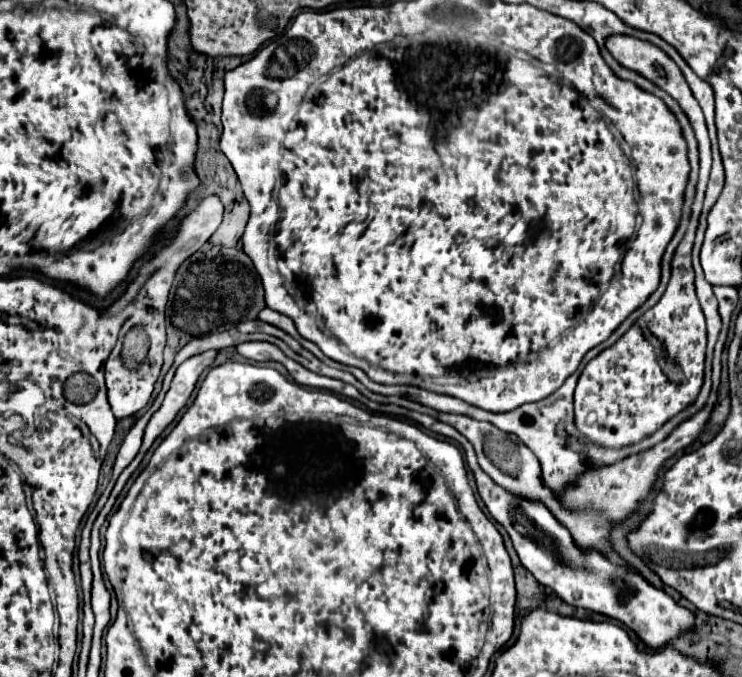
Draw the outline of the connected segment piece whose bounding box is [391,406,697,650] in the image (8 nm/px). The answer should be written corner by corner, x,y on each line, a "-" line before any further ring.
391,406
391,414
411,418
413,422
421,424
423,428
437,432
437,434
443,434
447,438
453,438
463,446
465,456
467,456
467,464
475,474
479,496
485,502
489,514
509,532
513,546
515,546
515,552
521,558
521,564
543,586
553,588
561,600
565,600
571,606
599,612
603,616
619,620
621,624
631,628
647,648
653,648
653,650
665,646
667,642
671,642
671,640
675,640
687,632
693,632
693,628
697,626
697,618
689,608
679,606
667,592
657,590
643,576
629,572
625,568
617,568
615,564
609,564
601,554
597,554
597,552
583,554
573,544
569,530
565,526
561,526
543,504
523,500
523,512
517,512
521,498
505,492
501,486
497,486
481,470
481,466
477,464
477,454
475,454
471,442
463,434
459,434
453,426
443,424
443,422
439,422
427,414
411,412
411,410
401,406

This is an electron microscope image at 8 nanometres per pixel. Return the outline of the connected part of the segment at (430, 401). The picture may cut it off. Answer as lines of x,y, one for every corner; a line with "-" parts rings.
713,150
711,178
709,178
709,186
707,186
707,194
705,194
705,204
703,204
703,214
701,214
701,222
699,222
701,226
699,226
699,230
697,230
697,240
695,240
695,248
693,248
693,266
695,266
697,298
699,298
699,302
701,302
701,308
703,308
703,314
705,314
705,320
707,320
707,362
705,362
705,370
707,370
707,372
705,372
705,384
703,384
703,388
701,388
701,396
697,396
697,400
695,400
689,408
685,408
685,412
679,412
677,416
673,416
673,420
669,420
667,424
663,424
663,426
657,430
657,434
649,436
649,440
643,440
641,444
633,444
633,446
629,446
629,448
619,448
619,450
601,448
601,446
593,444
591,440
583,438
583,436
573,428
573,390
575,390
575,384
577,384
577,378
579,378
581,370
585,368
585,364
587,364
591,358
595,358
599,352
603,352
605,348
609,348
609,346
611,346
615,340
619,340
629,328
619,326
619,328
611,334
611,338
605,340
605,344
599,344
597,348
593,348
593,350
583,358
583,362
581,362
581,366
577,368
577,372
573,372
573,374
565,380
565,384
563,384
557,392
553,392
551,396
547,396
547,398
543,398
543,400
539,400
539,402
523,404
523,406
519,406
519,408
515,408
515,410
511,410
511,412
505,412
505,414
493,414
493,412
485,412
485,410
481,410
481,408
477,408
477,406
471,406
471,404
459,400
459,398
445,396
445,394
435,394
435,392
421,390
421,388
415,388
415,386
383,386
383,384
377,384
377,382
369,380
369,378
365,376
365,372
361,372
361,370
357,370
357,368
353,368
353,366
343,366
343,364
337,364
335,360
329,360
329,358
317,348
317,344
313,344
313,342
305,340
303,336
299,336
299,332
295,330
291,318
283,316
283,314
277,314
277,312
271,310
271,308
263,308
263,310
259,312
259,320
269,322
269,324
273,324
273,326
285,330
287,334
291,334
303,348
307,348
309,352
313,352
313,354
315,354
319,360
323,360
327,366
337,368
337,370
351,372
361,384
365,384
365,386
367,386
371,392
375,392
375,394
383,394
383,396
395,394
395,396
403,396
403,398
409,398
409,400
413,400
413,402
425,404
425,406
429,406
429,408
433,408
433,410
437,410
437,412
461,414
461,416
469,416
469,418
473,418
473,420
487,420
487,422
495,424
499,430
519,436
519,440
521,440
525,446
529,446
529,448
535,452
535,456
539,458
541,468
543,468
543,480
545,480
545,484
551,488
551,492
553,492
555,496
563,496
563,494
569,490
569,486
571,486
577,478
581,478
585,472
589,472
589,470
593,470
593,468
599,468
599,466
615,464
615,462
619,462
619,460
623,460
623,458
627,458
627,456
631,456
631,454
645,452
645,450
653,448
655,444
659,444
661,440
665,440
665,436
669,436
669,432
673,432
673,428
675,428
677,424
689,420
691,416
695,416
695,414
705,406
705,402
707,402
707,398
709,398
709,392
711,392
711,358
713,358
713,346
715,346
715,342
717,342
717,338
719,338
719,332
721,332
721,316
719,316
717,298
715,298
715,294
713,294
713,286
705,280
703,270
701,270
701,266
699,266
699,248
701,248
701,240
703,240
703,232
705,232
705,224
707,224
707,212
713,208
715,200
719,198
719,194
721,194
721,190
723,190
723,184
725,184
725,172
723,172
721,156
719,156
719,150

